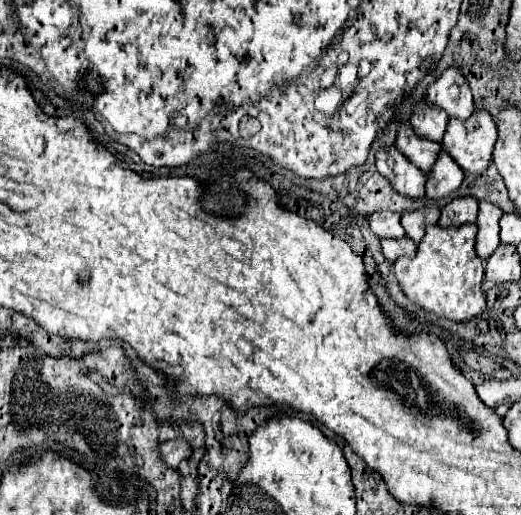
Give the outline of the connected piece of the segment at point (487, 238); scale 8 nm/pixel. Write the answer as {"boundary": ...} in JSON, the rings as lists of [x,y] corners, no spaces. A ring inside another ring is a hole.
{"boundary":[[[478,201],[478,219],[476,219],[476,227],[478,227],[478,235],[476,235],[476,251],[482,259],[488,259],[488,255],[492,255],[492,251],[500,245],[498,239],[498,221],[500,221],[502,209],[496,207],[494,203],[486,203],[486,201]]]}

